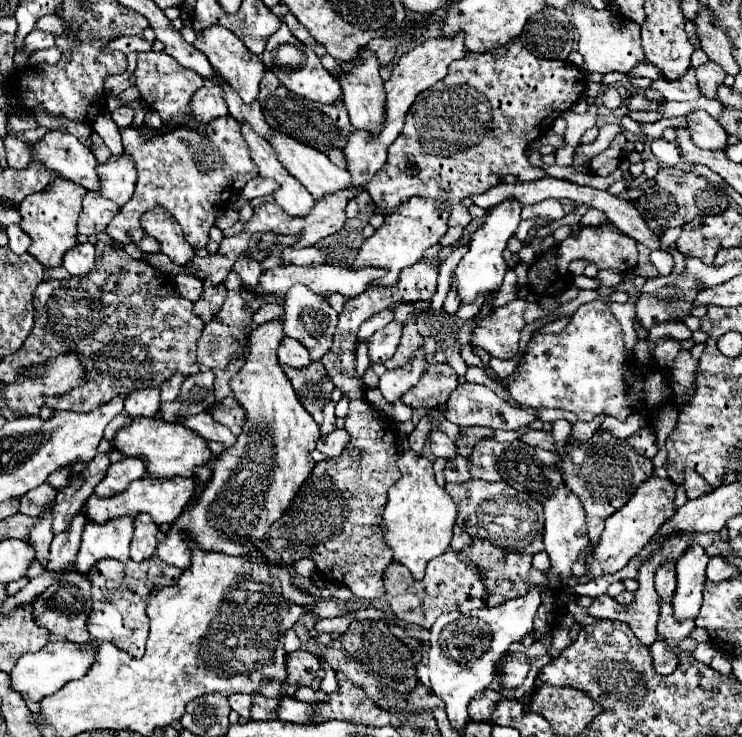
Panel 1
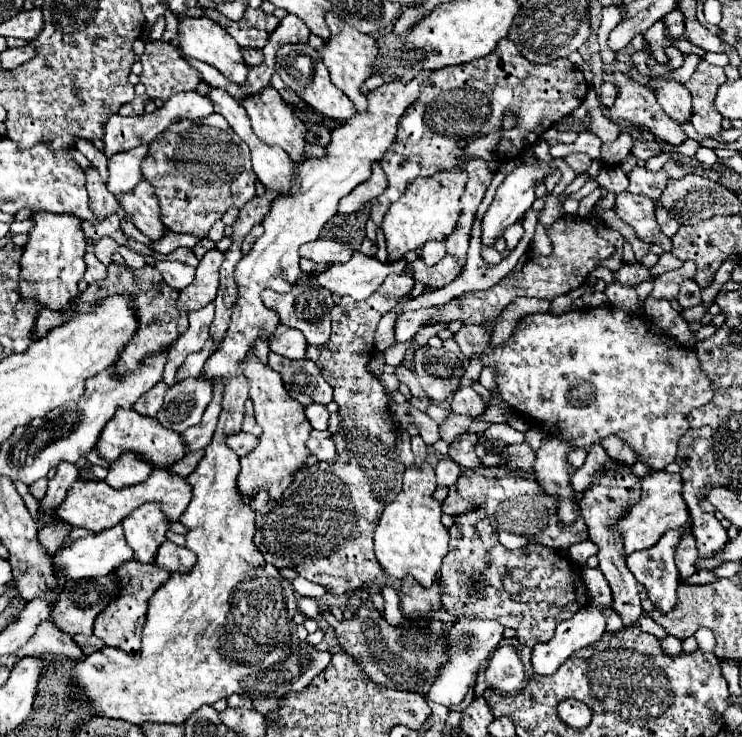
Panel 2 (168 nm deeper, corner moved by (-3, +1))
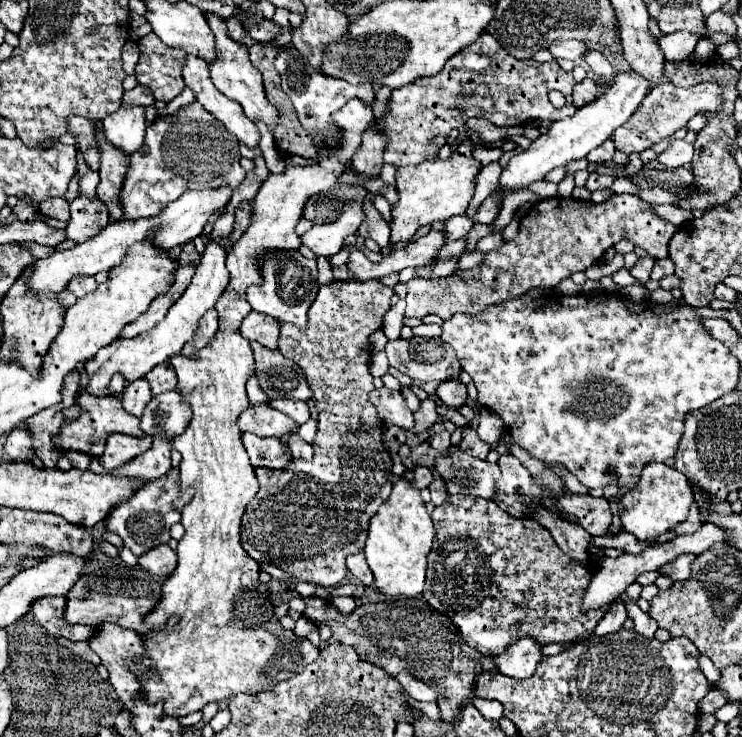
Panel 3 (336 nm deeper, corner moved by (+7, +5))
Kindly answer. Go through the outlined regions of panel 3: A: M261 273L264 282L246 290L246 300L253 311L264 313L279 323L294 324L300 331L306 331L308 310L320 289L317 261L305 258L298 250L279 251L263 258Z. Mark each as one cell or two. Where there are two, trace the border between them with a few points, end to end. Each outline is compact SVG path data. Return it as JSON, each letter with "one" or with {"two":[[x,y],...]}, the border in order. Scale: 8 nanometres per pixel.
{"A":"one"}

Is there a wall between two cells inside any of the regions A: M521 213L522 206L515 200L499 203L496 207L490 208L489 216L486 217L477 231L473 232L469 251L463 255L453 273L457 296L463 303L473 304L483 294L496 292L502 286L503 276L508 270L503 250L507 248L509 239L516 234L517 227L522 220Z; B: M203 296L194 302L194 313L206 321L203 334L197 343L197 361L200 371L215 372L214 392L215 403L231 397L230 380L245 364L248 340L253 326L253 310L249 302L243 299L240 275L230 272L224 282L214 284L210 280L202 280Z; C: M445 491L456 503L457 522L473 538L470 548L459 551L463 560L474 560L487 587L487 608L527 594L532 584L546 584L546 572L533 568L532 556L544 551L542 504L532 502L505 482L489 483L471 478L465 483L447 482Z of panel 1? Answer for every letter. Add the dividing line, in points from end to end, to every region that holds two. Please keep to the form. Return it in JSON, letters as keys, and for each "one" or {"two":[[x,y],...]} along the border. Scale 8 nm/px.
{"A":"one","B":{"two":[[224,282],[226,297],[206,322]]},"C":{"two":[[473,538],[477,537],[488,540],[503,550],[524,551],[531,556]]}}

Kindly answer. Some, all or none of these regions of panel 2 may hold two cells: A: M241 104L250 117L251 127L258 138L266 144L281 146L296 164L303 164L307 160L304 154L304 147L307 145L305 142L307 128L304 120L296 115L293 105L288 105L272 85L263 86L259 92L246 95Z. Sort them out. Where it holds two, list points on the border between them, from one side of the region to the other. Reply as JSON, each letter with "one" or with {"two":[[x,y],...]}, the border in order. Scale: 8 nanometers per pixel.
{"A":"one"}

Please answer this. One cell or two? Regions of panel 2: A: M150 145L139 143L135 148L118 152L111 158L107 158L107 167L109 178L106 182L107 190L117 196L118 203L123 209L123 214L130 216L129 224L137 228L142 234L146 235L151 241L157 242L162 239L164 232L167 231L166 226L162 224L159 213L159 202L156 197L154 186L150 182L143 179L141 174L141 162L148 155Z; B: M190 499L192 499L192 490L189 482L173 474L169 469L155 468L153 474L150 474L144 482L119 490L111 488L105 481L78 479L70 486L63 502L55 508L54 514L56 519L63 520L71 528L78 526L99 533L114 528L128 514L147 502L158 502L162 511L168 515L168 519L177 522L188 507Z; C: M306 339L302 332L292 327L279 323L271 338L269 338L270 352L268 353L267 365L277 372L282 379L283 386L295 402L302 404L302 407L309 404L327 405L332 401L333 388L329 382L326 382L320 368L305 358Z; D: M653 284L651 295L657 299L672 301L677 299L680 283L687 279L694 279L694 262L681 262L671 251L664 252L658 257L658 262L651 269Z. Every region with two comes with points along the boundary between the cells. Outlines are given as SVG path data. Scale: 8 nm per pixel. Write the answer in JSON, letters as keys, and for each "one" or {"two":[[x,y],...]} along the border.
{"A":{"two":[[143,179],[140,179],[130,190],[126,190],[117,197]]},"B":"one","C":{"two":[[270,351],[291,359],[304,358]]},"D":{"two":[[683,263],[676,268],[663,271],[653,277]]}}

